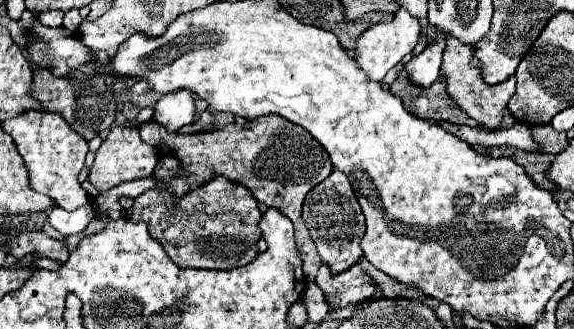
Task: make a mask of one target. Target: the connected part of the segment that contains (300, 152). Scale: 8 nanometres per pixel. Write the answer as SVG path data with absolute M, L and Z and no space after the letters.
M279 115L259 117L255 121L249 121L249 127L227 125L225 129L219 131L189 133L189 135L167 133L163 125L149 121L141 125L141 137L149 145L163 143L165 147L171 147L171 151L177 153L177 157L181 159L185 169L183 175L179 175L171 183L173 195L183 195L185 191L195 189L203 181L209 181L215 175L223 175L229 181L241 183L249 191L253 191L259 203L265 203L285 213L295 225L295 241L299 251L303 253L303 273L307 281L313 281L317 277L317 271L323 265L323 261L315 249L313 239L309 237L305 221L301 219L301 205L305 195L333 171L333 163L327 151L319 145L319 141L299 137L299 127L291 121L285 121Z

